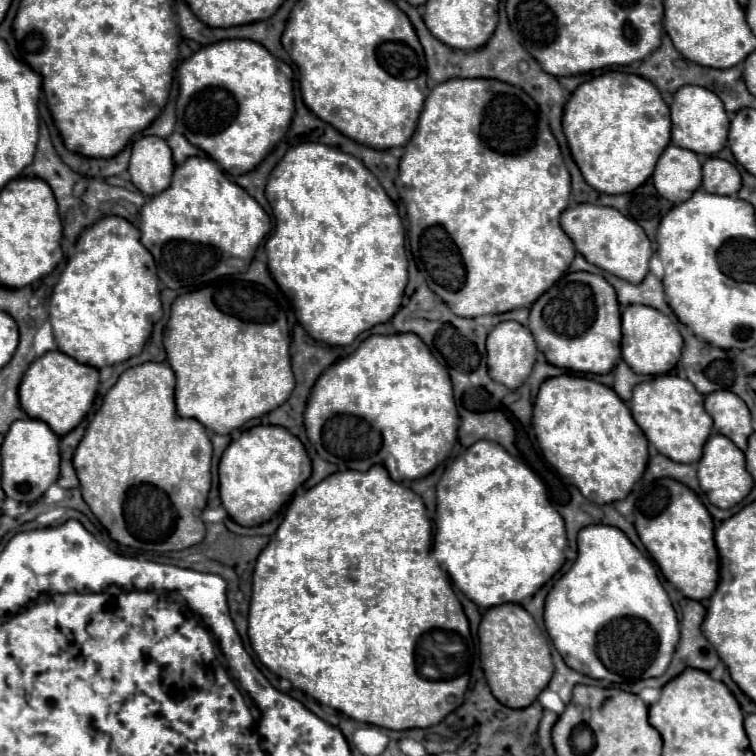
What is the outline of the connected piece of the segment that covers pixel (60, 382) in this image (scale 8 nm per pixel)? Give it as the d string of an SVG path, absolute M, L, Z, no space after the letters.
M49 351L43 357L35 359L33 365L25 371L23 381L19 385L19 403L31 419L47 423L53 433L63 437L83 421L83 417L93 405L97 387L99 371L95 367L77 363L63 351Z

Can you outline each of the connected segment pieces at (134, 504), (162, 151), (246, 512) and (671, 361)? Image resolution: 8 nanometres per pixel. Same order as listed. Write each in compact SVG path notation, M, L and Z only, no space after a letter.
M143 363L143 365L127 369L125 373L121 373L119 381L105 395L101 409L91 419L91 423L89 423L89 427L85 431L85 437L81 439L81 443L79 443L79 447L77 447L75 455L73 455L73 469L75 469L75 473L77 473L79 481L81 481L83 499L91 507L93 515L109 531L111 539L115 539L121 545L143 549L143 551L161 551L161 553L181 551L181 549L187 549L191 545L197 545L205 537L205 525L201 521L201 513L203 513L203 509L207 505L207 493L211 489L211 457L213 457L213 447L211 447L211 441L207 437L207 429L197 419L185 419L185 417L177 415L173 391L175 391L175 373L165 363Z
M141 137L133 143L129 175L131 183L145 195L157 195L171 183L175 163L171 149L161 137Z
M257 425L233 441L219 463L219 495L225 511L243 527L267 523L309 479L311 459L303 443L285 427Z
M629 305L627 309L623 309L621 319L623 319L623 341L621 341L623 360L627 365L631 365L631 369L635 369L635 373L665 375L671 369L675 369L681 357L683 337L667 315L647 305Z

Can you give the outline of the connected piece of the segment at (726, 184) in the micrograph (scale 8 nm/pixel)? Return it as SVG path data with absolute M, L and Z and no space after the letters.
M707 159L703 163L703 189L715 195L735 195L741 189L741 175L725 159Z

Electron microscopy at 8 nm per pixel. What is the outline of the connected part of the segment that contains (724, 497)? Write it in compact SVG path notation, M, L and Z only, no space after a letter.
M713 433L707 439L705 449L703 449L703 457L699 461L699 473L697 475L699 475L699 483L701 483L701 489L705 491L707 499L719 509L735 507L737 503L741 503L749 495L749 491L755 485L753 477L745 469L743 451L731 439L723 437L719 433Z

